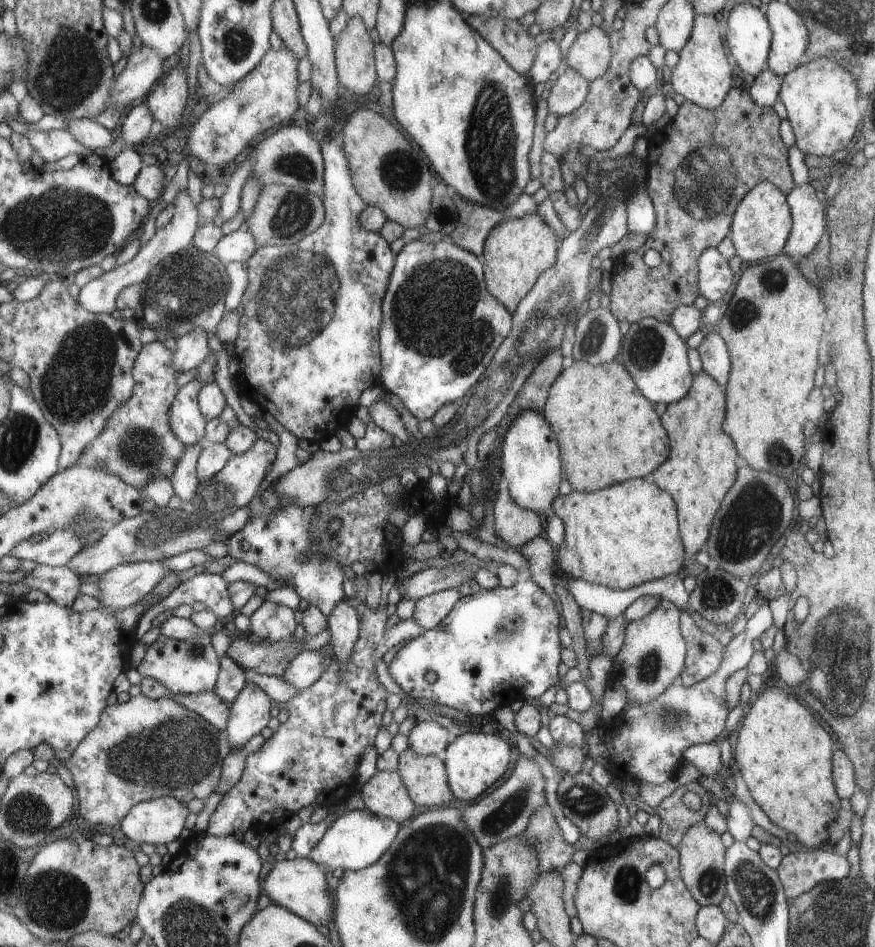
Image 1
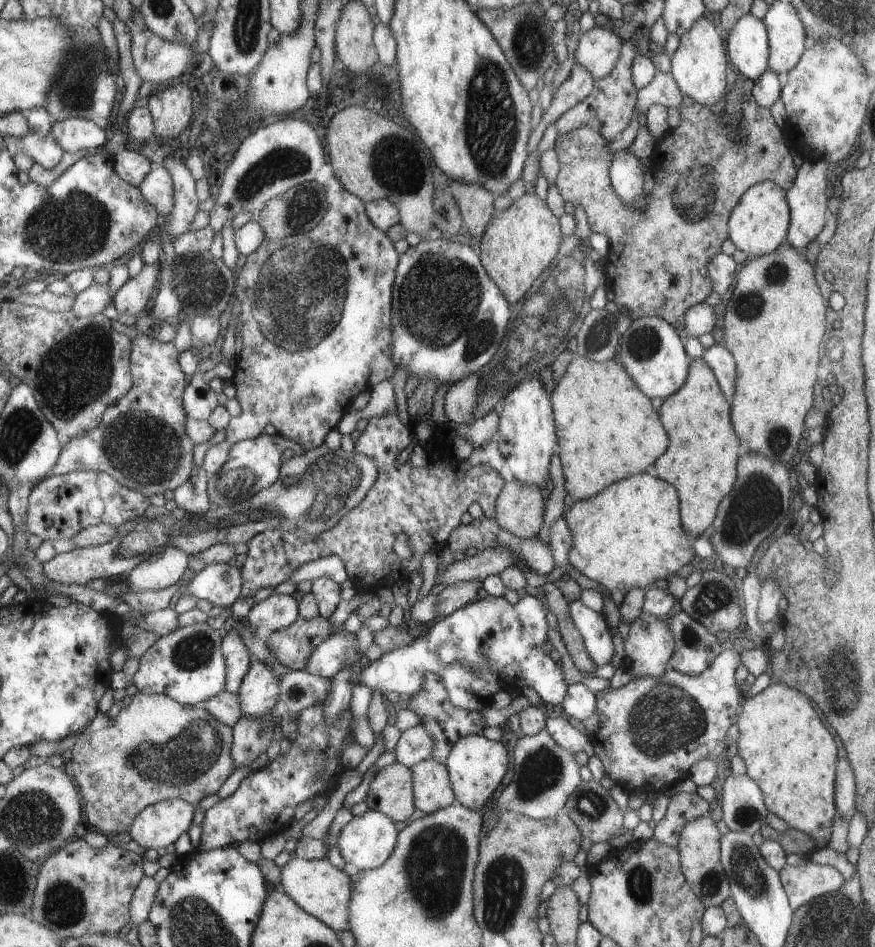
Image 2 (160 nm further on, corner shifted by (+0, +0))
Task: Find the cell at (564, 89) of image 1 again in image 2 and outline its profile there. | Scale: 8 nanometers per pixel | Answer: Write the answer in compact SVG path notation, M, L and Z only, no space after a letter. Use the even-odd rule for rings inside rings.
M575 63L552 96L549 106L542 112L538 125L531 132L527 144L529 154L537 149L545 127L555 122L566 110L577 104L577 101L583 100L591 92L593 85L594 78L591 74L579 63Z

